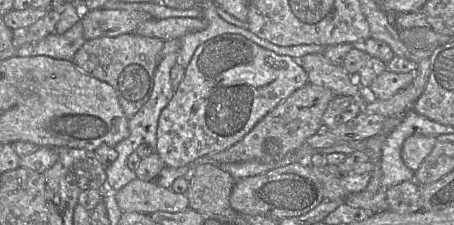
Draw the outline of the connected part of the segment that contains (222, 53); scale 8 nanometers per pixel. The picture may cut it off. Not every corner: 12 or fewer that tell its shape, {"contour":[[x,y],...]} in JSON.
{"contour":[[240,33],[196,49],[158,122],[165,166],[240,141],[308,84]]}

